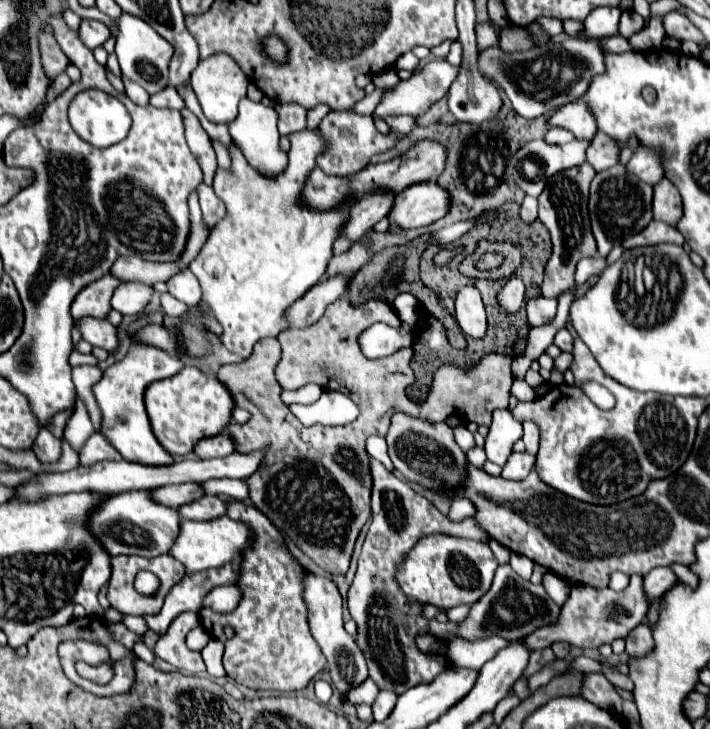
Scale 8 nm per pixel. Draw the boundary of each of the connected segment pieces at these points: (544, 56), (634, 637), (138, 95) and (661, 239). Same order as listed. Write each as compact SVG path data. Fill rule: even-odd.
M568 37L552 39L546 45L532 47L528 51L502 51L500 47L490 47L478 53L480 73L492 79L510 99L514 111L524 119L536 119L558 107L578 101L588 91L592 77L604 73L604 49L598 39Z
M646 623L638 625L628 637L626 637L626 653L628 657L644 657L648 653L652 653L654 649L654 639L652 639L652 631Z
M123 74L121 75L121 79L125 86L125 92L134 103L138 103L138 105L148 105L148 93L140 87L140 85L136 85L134 81L130 81Z
M652 221L646 229L642 229L640 233L624 239L624 247L626 249L634 249L634 247L646 247L646 245L658 245L658 243L674 243L674 245L684 245L684 237L682 233L672 227L672 225L664 225L664 221Z

